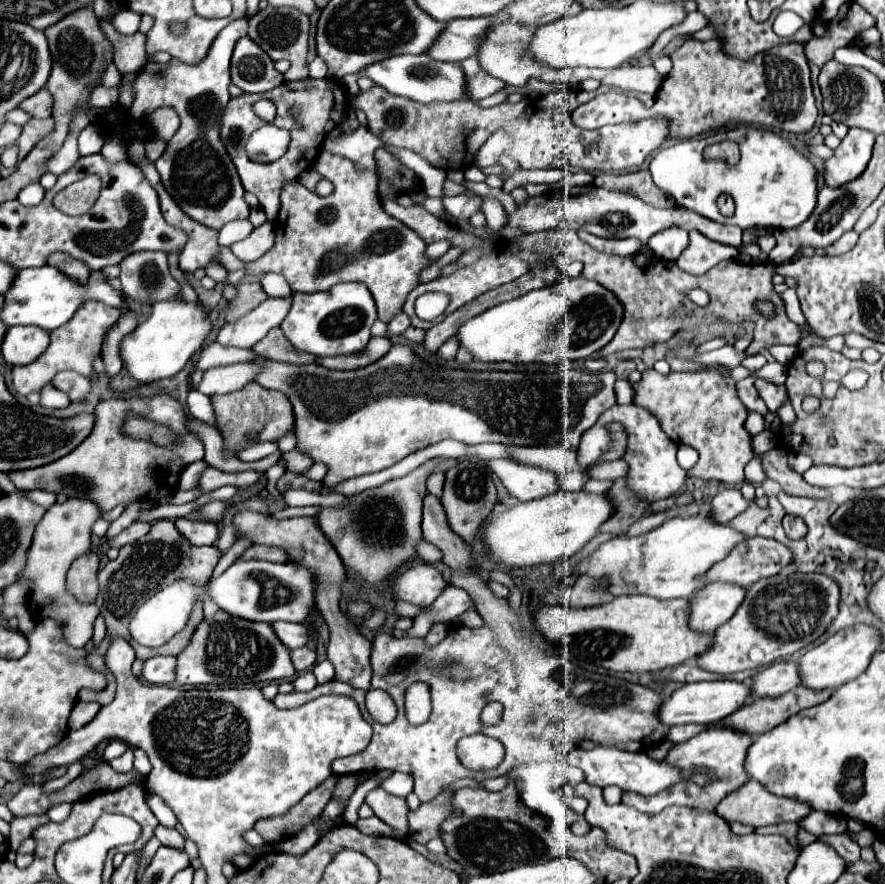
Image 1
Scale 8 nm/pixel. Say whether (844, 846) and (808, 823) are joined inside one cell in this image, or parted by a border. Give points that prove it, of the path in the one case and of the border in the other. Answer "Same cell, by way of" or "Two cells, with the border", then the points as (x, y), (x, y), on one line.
Two cells, with the border (818, 837), (821, 837), (823, 834), (839, 835), (847, 832)

